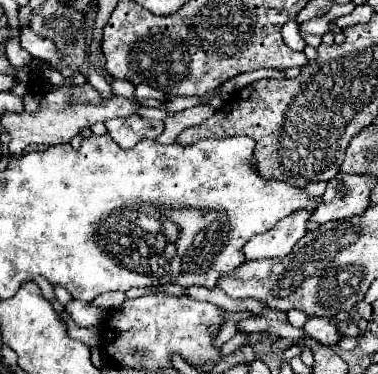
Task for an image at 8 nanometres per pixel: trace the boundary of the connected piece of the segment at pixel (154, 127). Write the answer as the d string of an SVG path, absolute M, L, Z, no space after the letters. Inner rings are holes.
M127 116L121 120L105 122L107 132L121 148L133 148L139 140L157 138L163 132L161 120L147 120L141 116Z

